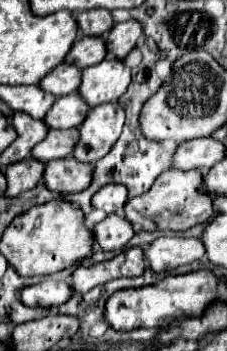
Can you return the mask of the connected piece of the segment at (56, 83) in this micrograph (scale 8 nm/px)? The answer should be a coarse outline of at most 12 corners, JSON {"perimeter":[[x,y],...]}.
{"perimeter":[[61,63],[41,81],[57,97],[75,93],[81,71]]}

